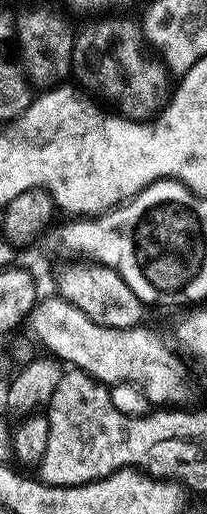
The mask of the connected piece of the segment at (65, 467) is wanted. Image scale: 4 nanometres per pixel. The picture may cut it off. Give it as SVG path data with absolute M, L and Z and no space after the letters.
M77 369L63 370L60 385L56 385L56 393L52 393L48 408L48 449L40 464L40 478L51 487L78 487L81 483L91 483L97 479L108 477L113 471L138 469L138 459L146 459L146 423L150 423L145 415L128 416L116 409L110 396L111 388L92 378L86 371Z

